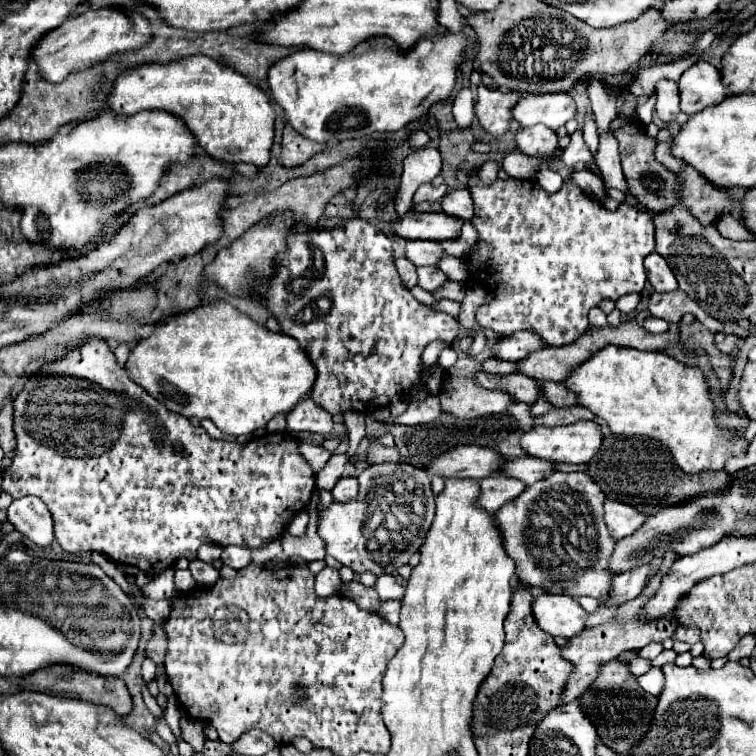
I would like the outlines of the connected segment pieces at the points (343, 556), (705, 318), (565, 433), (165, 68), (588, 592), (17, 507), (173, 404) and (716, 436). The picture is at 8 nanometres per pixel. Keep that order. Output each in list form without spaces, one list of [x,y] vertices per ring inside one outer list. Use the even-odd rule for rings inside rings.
[[[352,500],[346,504],[332,502],[326,510],[322,510],[322,516],[318,522],[318,536],[324,540],[328,556],[332,556],[338,562],[342,562],[344,566],[352,568],[356,574],[362,574],[362,572],[372,572],[376,576],[392,574],[394,570],[398,570],[398,564],[380,564],[372,556],[364,556],[364,532],[362,532],[362,528],[364,528],[366,508],[368,508],[368,504],[360,502],[360,500]]]
[[[674,290],[674,292],[664,292],[658,294],[654,292],[650,296],[650,304],[648,304],[650,312],[654,318],[662,318],[670,324],[680,324],[682,316],[692,312],[698,322],[702,322],[706,328],[710,328],[710,332],[720,332],[722,324],[714,318],[710,318],[692,298],[688,298],[688,294],[684,294],[682,290]]]
[[[574,422],[570,426],[534,426],[530,432],[520,436],[520,446],[532,458],[548,462],[566,462],[566,464],[586,464],[602,444],[600,426],[596,422]]]
[[[190,56],[182,58],[178,62],[168,62],[168,64],[142,64],[132,70],[124,70],[112,88],[112,94],[108,98],[108,110],[114,114],[124,114],[124,116],[134,116],[140,110],[164,110],[180,118],[190,132],[194,132],[194,138],[204,152],[220,162],[246,162],[254,164],[258,168],[266,166],[270,160],[270,148],[274,140],[274,104],[268,98],[264,90],[260,90],[256,84],[248,82],[246,76],[238,74],[230,66],[218,64],[216,60],[208,56]]]
[[[554,472],[528,486],[514,502],[502,506],[494,518],[506,554],[516,564],[518,580],[552,594],[562,590],[572,598],[592,596],[606,600],[612,582],[606,566],[616,540],[604,524],[604,500],[600,486],[586,472]]]
[[[22,496],[8,506],[8,522],[38,546],[48,546],[54,540],[52,516],[36,496]]]
[[[214,300],[158,322],[154,332],[130,350],[126,370],[130,380],[146,388],[148,394],[158,398],[168,410],[174,410],[184,418],[208,418],[230,436],[250,434],[264,428],[272,416],[290,412],[306,394],[310,394],[316,376],[310,358],[294,338],[266,330],[224,300]]]
[[[604,346],[592,358],[582,362],[572,370],[572,374],[564,380],[564,386],[570,388],[578,396],[578,406],[588,408],[594,416],[606,420],[610,432],[624,436],[650,436],[660,440],[664,446],[672,450],[676,464],[686,474],[696,474],[702,470],[722,470],[724,462],[732,456],[744,456],[748,444],[744,438],[734,432],[726,432],[716,426],[716,414],[712,412],[710,390],[702,378],[698,368],[690,368],[674,360],[664,352],[642,352],[632,348],[616,348]]]

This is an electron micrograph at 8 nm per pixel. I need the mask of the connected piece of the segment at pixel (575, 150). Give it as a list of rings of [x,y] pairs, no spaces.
[[[581,129],[576,130],[571,135],[569,146],[563,150],[561,160],[570,167],[574,168],[576,163],[583,162],[585,164],[595,163],[594,156],[586,146]]]

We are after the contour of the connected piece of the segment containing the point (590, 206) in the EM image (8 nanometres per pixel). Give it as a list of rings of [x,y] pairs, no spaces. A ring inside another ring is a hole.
[[[476,170],[470,174],[470,182],[468,182],[468,190],[472,194],[474,200],[474,216],[472,216],[472,226],[478,230],[478,240],[472,246],[472,250],[462,258],[470,278],[468,282],[478,282],[486,288],[486,298],[484,304],[478,306],[476,310],[476,322],[482,328],[490,328],[494,332],[498,332],[500,336],[510,336],[518,330],[528,330],[528,332],[536,332],[548,346],[564,346],[566,342],[574,342],[576,338],[580,338],[586,330],[588,330],[588,310],[598,306],[602,300],[618,300],[624,294],[632,294],[632,292],[642,292],[646,286],[646,270],[644,270],[644,258],[648,254],[654,252],[654,224],[652,224],[652,216],[648,212],[640,212],[628,204],[620,204],[620,208],[616,212],[606,210],[598,200],[586,196],[578,186],[574,186],[570,180],[564,180],[562,188],[556,194],[546,194],[544,188],[536,182],[536,180],[500,180],[496,178],[492,184],[484,184],[478,176]]]

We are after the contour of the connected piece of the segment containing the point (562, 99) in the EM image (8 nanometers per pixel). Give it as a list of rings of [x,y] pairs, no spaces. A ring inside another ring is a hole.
[[[538,94],[538,96],[522,96],[514,104],[514,120],[520,126],[534,126],[544,124],[550,130],[558,130],[570,118],[574,118],[576,106],[574,100],[564,94]]]

